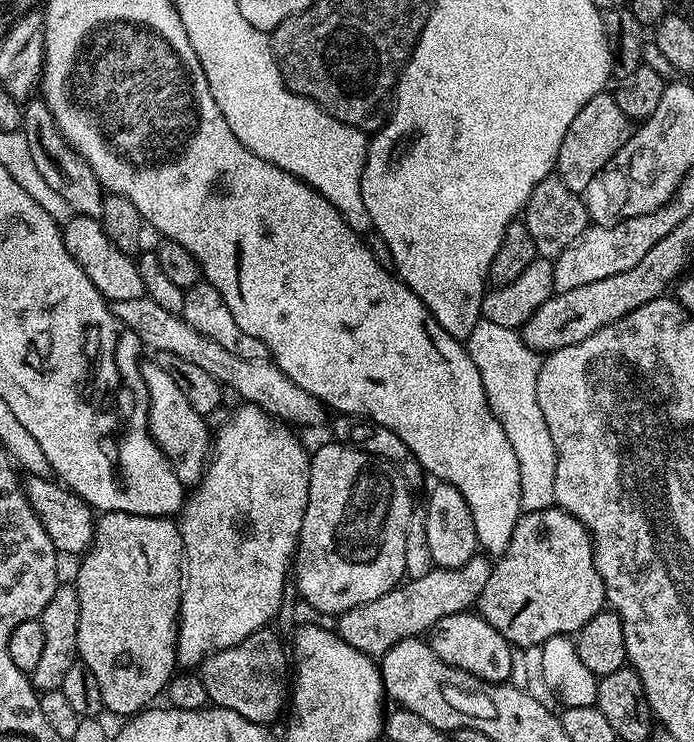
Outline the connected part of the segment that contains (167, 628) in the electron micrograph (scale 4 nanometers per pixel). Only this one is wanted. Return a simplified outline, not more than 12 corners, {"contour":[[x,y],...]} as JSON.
{"contour":[[105,512],[79,659],[131,718],[178,668],[179,523]]}

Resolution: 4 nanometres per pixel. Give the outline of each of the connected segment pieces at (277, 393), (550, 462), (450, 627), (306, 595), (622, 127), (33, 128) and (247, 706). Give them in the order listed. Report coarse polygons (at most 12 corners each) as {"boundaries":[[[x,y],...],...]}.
{"boundaries":[[[147,294],[113,300],[153,353],[194,362],[243,403],[316,428],[325,404],[271,359],[238,358]],[[481,319],[466,347],[522,482],[524,512],[556,504],[558,454],[538,406],[542,363]],[[475,611],[442,618],[427,642],[446,666],[491,684],[513,645]],[[310,456],[294,557],[335,618],[405,579],[414,501],[388,461]],[[599,92],[574,114],[554,172],[583,194],[633,121]],[[43,98],[24,104],[30,154],[73,213],[99,218],[106,195]],[[271,627],[202,665],[215,707],[272,726],[290,656]]]}

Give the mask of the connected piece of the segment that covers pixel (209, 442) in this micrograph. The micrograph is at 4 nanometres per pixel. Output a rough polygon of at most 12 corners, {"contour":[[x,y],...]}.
{"contour":[[154,362],[139,365],[148,431],[185,486],[204,476],[205,413]]}

